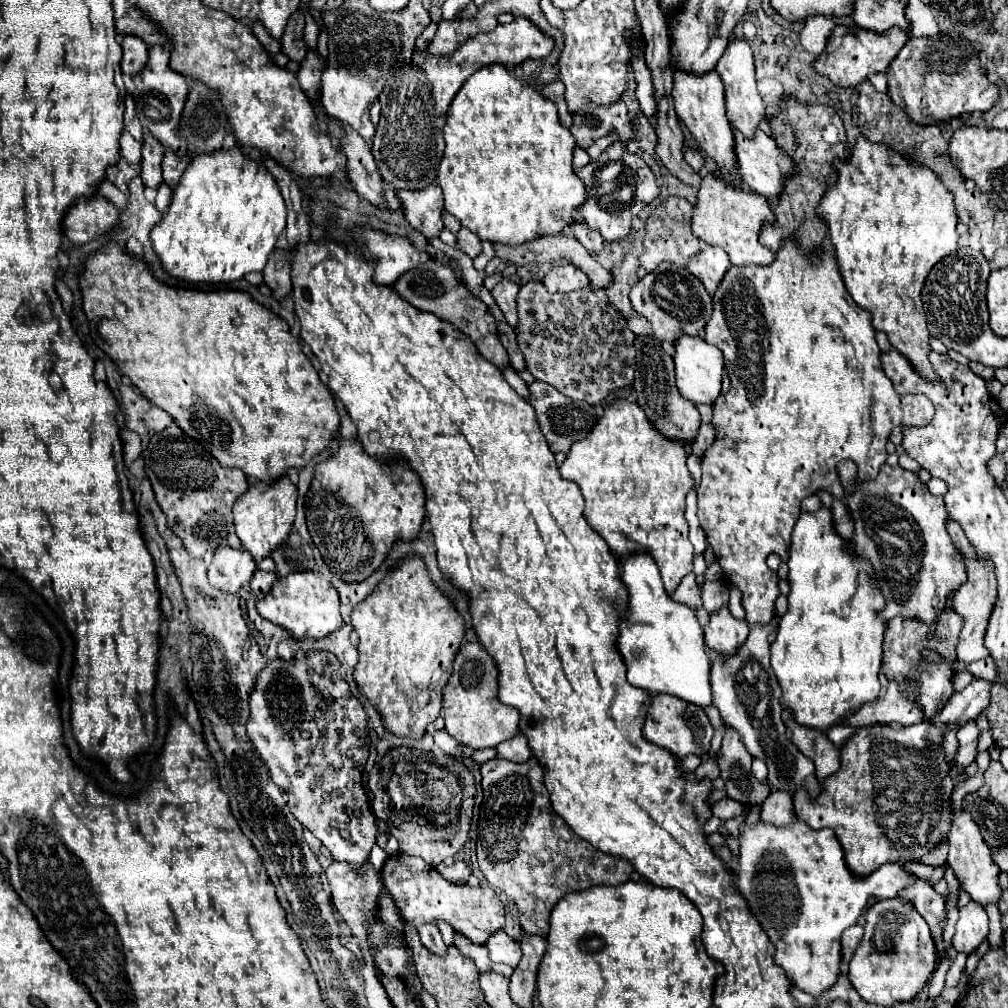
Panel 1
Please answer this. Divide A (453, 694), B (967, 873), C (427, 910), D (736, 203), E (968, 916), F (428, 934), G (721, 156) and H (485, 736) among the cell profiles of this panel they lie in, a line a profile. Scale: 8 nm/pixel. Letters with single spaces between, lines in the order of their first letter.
A H
B
C
D
E
F
G

